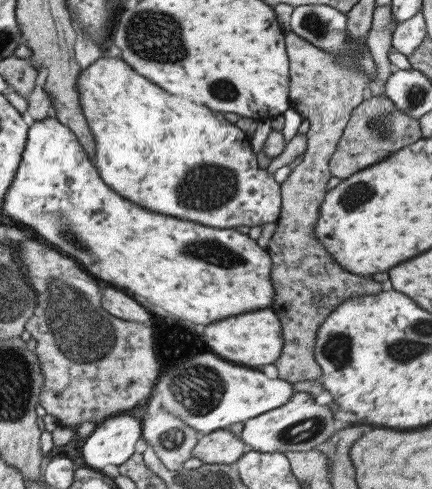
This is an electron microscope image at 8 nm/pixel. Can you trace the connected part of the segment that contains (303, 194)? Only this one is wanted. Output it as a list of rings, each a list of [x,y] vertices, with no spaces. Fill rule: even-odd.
[[[290,32],[285,36],[289,57],[289,100],[293,108],[308,118],[307,149],[304,159],[294,167],[281,184],[281,212],[267,252],[272,260],[271,280],[275,294],[271,310],[276,312],[282,326],[284,345],[280,357],[273,363],[278,377],[291,384],[320,379],[322,370],[315,360],[317,331],[324,320],[346,300],[382,291],[382,285],[372,277],[364,277],[340,268],[327,249],[313,234],[320,204],[328,193],[332,153],[336,151],[351,113],[364,101],[369,83],[358,66],[346,66],[333,59],[326,50],[312,45]]]

